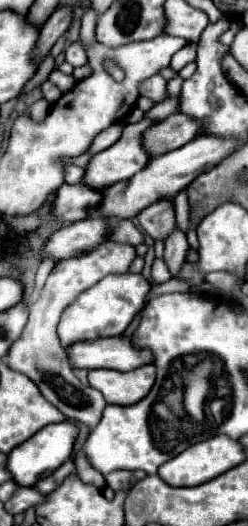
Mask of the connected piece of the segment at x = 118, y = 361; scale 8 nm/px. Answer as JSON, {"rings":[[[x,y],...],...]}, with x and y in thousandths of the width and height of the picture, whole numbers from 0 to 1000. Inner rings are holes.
{"rings":[[[444,641],[387,648],[315,648],[258,663],[282,694],[298,702],[468,702],[524,705],[540,698],[613,686],[597,667],[556,667],[516,644]]]}

